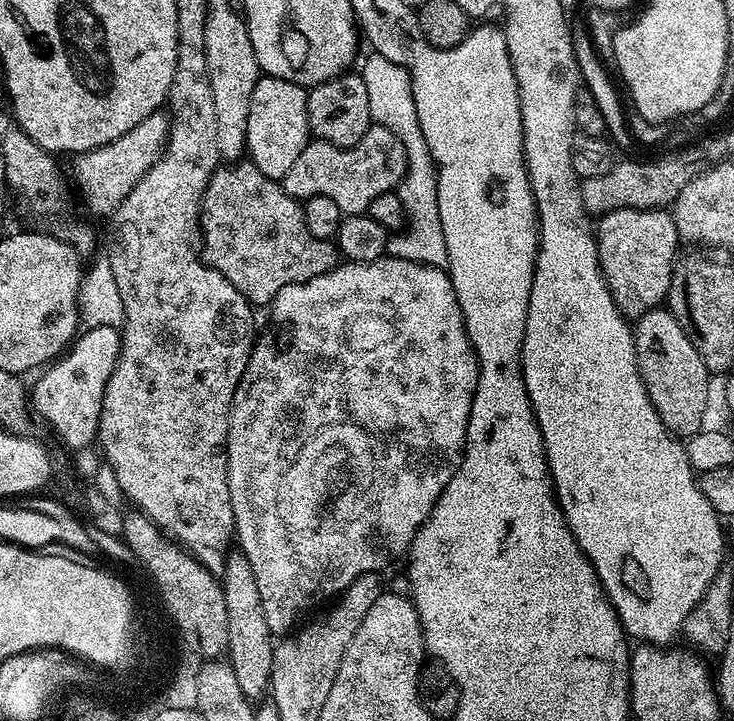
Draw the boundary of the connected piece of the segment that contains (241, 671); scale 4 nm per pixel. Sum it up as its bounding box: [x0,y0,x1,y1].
[222,550,274,702]

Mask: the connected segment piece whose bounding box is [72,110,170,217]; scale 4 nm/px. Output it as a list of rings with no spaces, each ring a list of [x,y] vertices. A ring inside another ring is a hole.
[[[158,110],[150,114],[134,130],[122,134],[114,142],[104,144],[92,152],[82,152],[75,157],[72,164],[72,176],[80,187],[80,196],[84,204],[96,216],[111,217],[120,203],[134,190],[137,182],[154,166],[168,143],[170,116],[167,111]]]

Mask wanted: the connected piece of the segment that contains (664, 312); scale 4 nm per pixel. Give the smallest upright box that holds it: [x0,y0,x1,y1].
[635,307,708,438]

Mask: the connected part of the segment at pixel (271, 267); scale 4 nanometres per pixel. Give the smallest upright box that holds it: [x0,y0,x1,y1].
[200,158,338,306]

